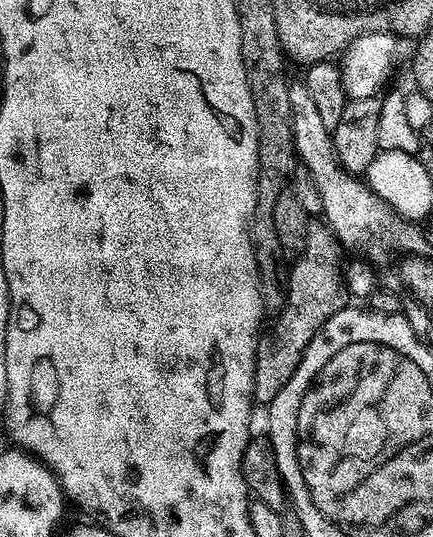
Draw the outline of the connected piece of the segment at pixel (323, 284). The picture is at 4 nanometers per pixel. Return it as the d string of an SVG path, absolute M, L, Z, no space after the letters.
M312 222L308 226L308 237L303 252L295 257L296 265L289 267L286 272L286 291L284 293L284 307L275 313L276 321L272 329L265 331L256 341L256 361L254 362L254 386L252 394L257 405L267 406L272 403L278 394L282 394L282 386L294 378L294 370L298 370L298 362L302 362L302 354L306 346L322 330L322 326L331 316L345 307L346 284L342 276L338 274L336 266L338 262L339 241L332 233L332 229L324 222Z

